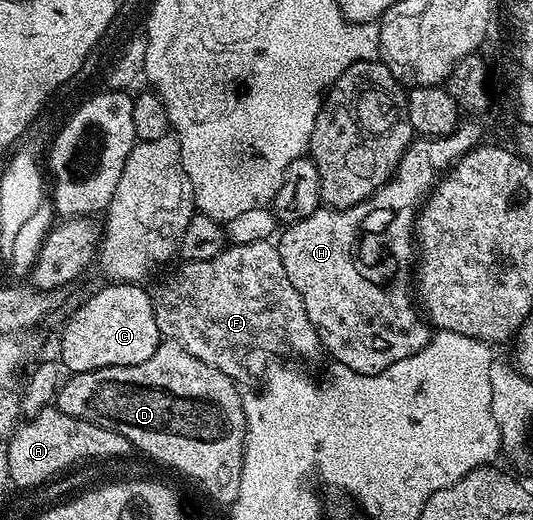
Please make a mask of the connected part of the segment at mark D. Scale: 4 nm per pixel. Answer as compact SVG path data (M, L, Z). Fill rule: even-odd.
M162 340L159 341L156 352L152 352L152 356L148 356L148 360L135 366L109 366L99 370L89 370L83 374L70 374L66 381L58 387L56 406L68 416L76 416L86 422L94 422L98 426L106 426L109 430L114 430L130 441L130 445L135 451L139 450L140 453L147 454L148 457L155 458L156 461L163 462L164 465L171 466L172 469L179 470L180 473L187 474L190 478L195 478L216 501L233 504L240 492L242 457L246 447L246 417L242 407L243 395L238 394L237 388L234 387L234 381L235 379L224 373L223 370L217 370L215 366L204 364L204 360L196 360L196 356L189 354L179 342Z

